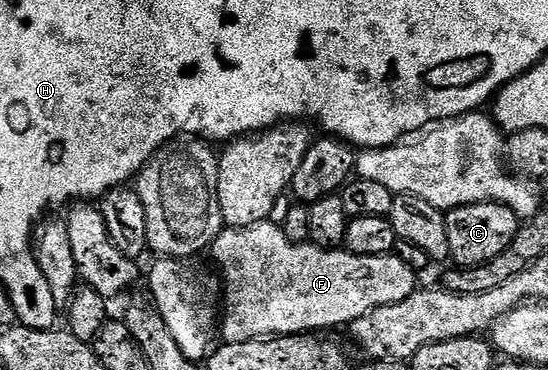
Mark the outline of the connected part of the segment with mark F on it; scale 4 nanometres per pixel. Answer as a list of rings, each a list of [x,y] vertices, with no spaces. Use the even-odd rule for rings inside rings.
[[[273,221],[256,223],[251,227],[237,227],[222,230],[221,236],[213,242],[211,256],[217,262],[220,282],[223,284],[223,314],[219,319],[219,335],[226,343],[246,343],[252,339],[268,339],[279,335],[304,335],[306,333],[325,333],[328,327],[348,328],[349,324],[359,321],[359,317],[367,317],[375,309],[383,309],[385,305],[395,305],[399,301],[407,301],[413,291],[418,290],[418,272],[411,269],[411,265],[403,265],[395,254],[381,256],[355,256],[346,249],[330,249],[328,247],[314,247],[312,243],[292,243],[287,241],[284,230],[277,227]]]

